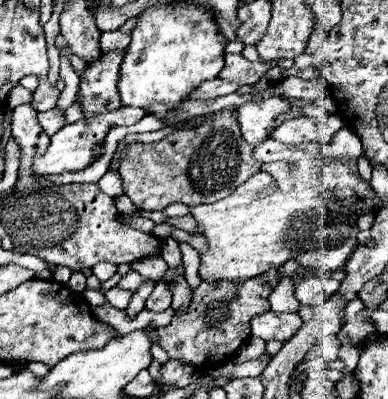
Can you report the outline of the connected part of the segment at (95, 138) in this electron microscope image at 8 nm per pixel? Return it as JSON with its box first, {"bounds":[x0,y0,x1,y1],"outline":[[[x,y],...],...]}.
{"bounds":[34,107,146,175],"outline":[[[122,107],[116,113],[104,113],[104,117],[98,117],[96,121],[76,121],[72,125],[64,125],[60,131],[56,131],[50,137],[50,147],[44,157],[38,157],[34,161],[34,173],[40,175],[62,175],[62,173],[78,173],[84,167],[92,163],[94,157],[94,147],[102,145],[106,133],[116,127],[116,125],[134,125],[138,123],[146,113],[142,109],[132,109],[132,107]]]}

